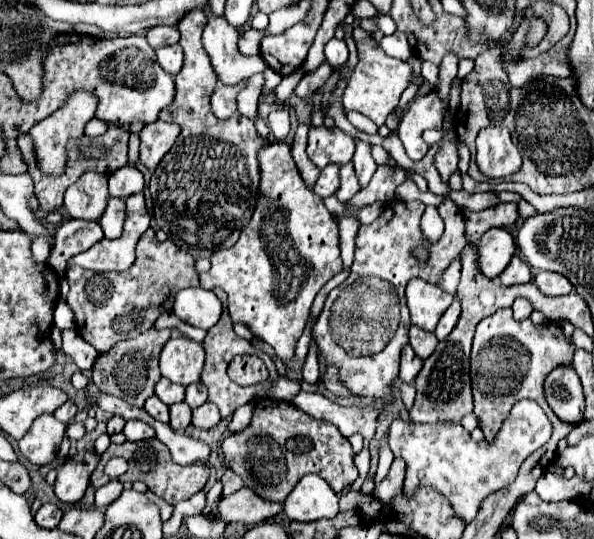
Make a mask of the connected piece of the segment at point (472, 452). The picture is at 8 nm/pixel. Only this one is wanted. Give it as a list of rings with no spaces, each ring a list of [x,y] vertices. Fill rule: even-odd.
[[[522,399],[512,407],[494,441],[472,441],[470,433],[460,423],[414,425],[396,419],[390,425],[388,443],[394,457],[402,457],[406,461],[406,495],[416,495],[420,487],[432,487],[452,503],[452,509],[460,515],[460,519],[464,519],[464,523],[470,523],[478,515],[484,497],[492,491],[508,487],[516,479],[522,461],[542,447],[550,435],[552,423],[544,415],[542,407],[536,401]]]

